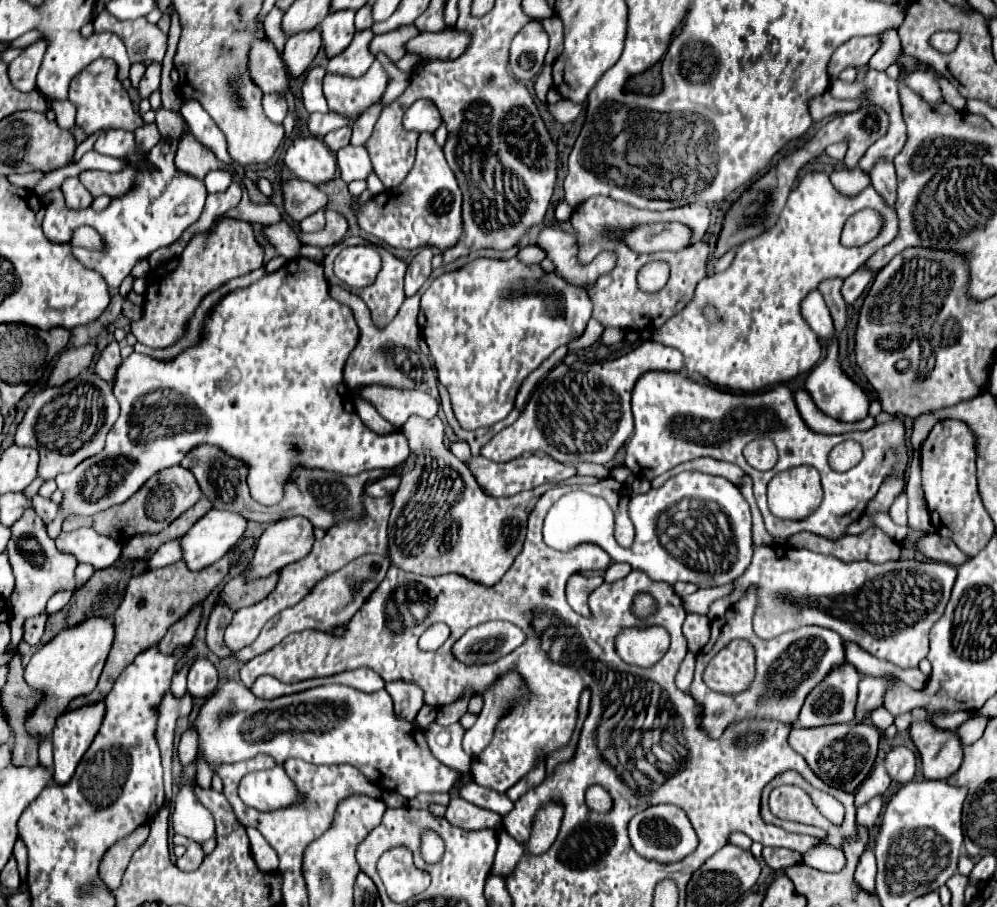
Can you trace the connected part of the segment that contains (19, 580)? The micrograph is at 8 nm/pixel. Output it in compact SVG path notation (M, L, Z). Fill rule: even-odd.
M32 508L24 512L24 516L12 526L12 538L8 542L8 556L16 576L16 586L12 596L8 598L8 616L12 628L12 646L18 646L24 634L24 620L38 616L46 610L46 602L58 590L76 590L74 570L78 566L72 554L60 552L54 540L48 536L46 524Z

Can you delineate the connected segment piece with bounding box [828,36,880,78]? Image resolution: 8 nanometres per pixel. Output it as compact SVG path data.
M862 36L862 38L850 38L848 42L844 42L832 56L828 72L830 78L836 78L844 68L854 66L866 66L868 60L872 58L872 54L878 50L880 46L880 38L878 36Z

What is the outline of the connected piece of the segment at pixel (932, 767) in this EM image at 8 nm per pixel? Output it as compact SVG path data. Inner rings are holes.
M912 720L910 740L920 750L922 774L930 780L950 778L962 764L962 740L956 732L934 726L926 720Z

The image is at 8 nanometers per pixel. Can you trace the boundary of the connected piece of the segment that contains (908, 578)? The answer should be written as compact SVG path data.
M756 546L750 568L746 568L746 572L736 580L738 588L734 588L730 596L716 600L710 606L708 618L714 620L716 616L722 616L753 585L758 588L762 600L754 616L754 632L760 638L776 638L798 626L816 624L838 632L844 640L856 642L872 656L880 660L888 660L898 668L918 668L920 660L926 658L928 654L928 632L936 624L936 620L944 614L954 580L956 580L956 568L944 562L920 562L920 560L890 560L884 564L842 562L834 556L824 556L810 550L796 550L790 546L788 548Z

